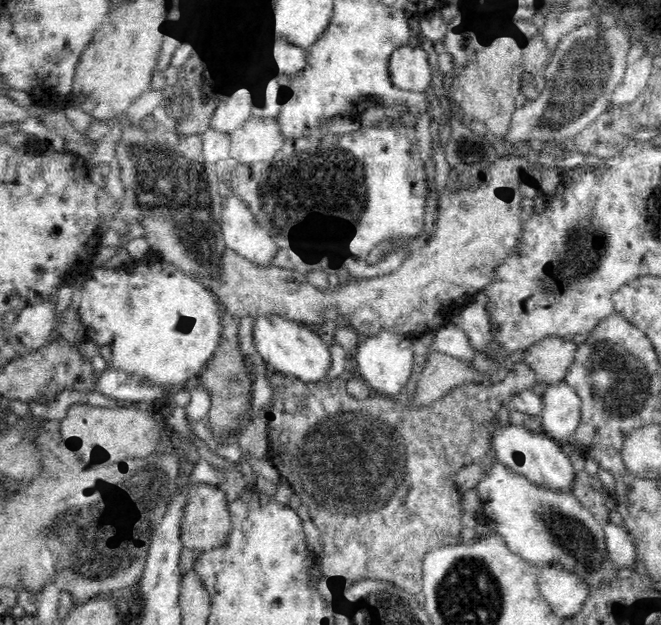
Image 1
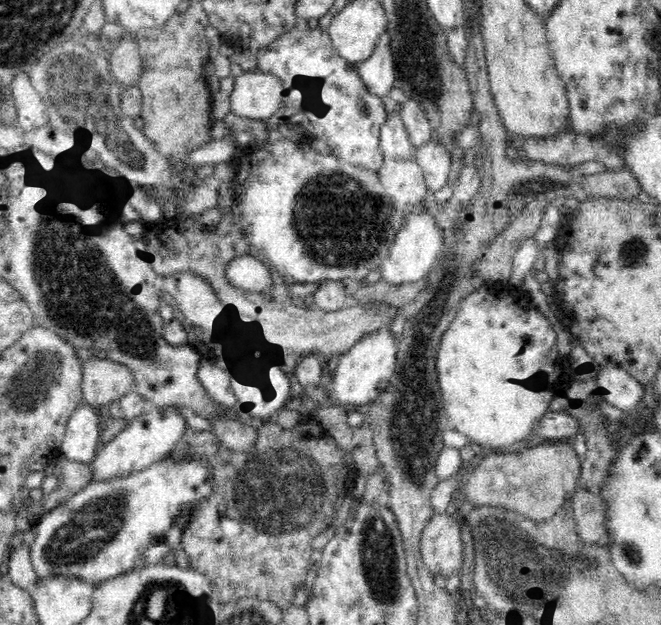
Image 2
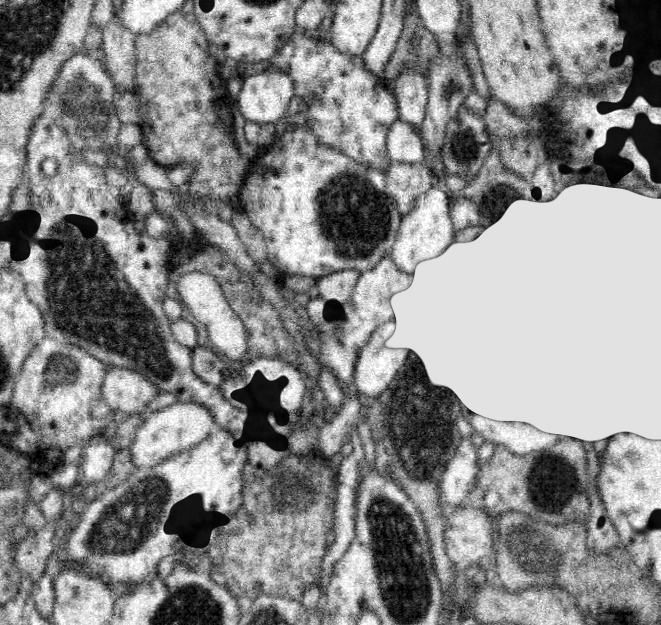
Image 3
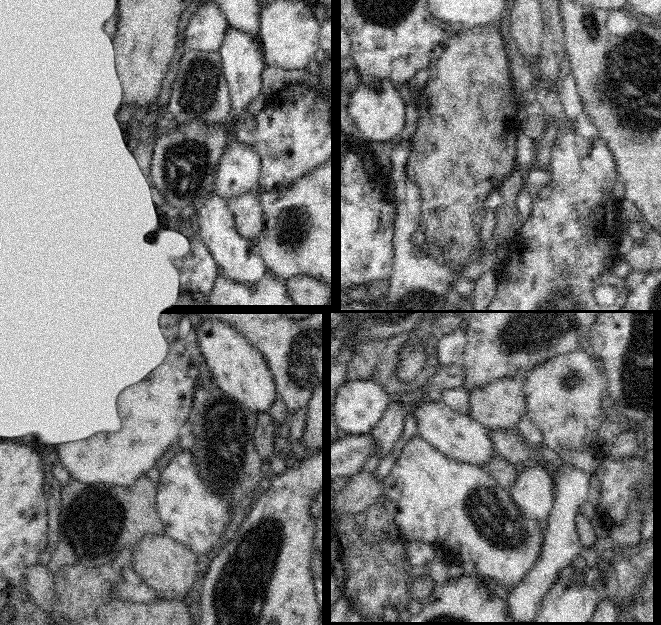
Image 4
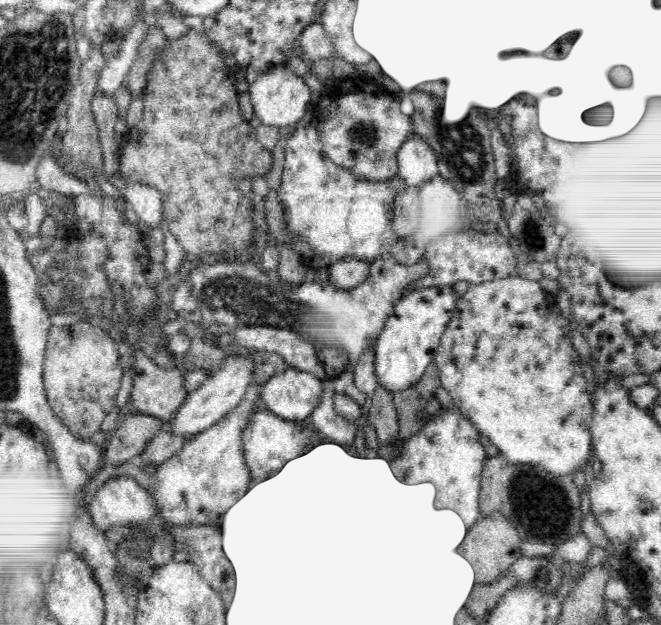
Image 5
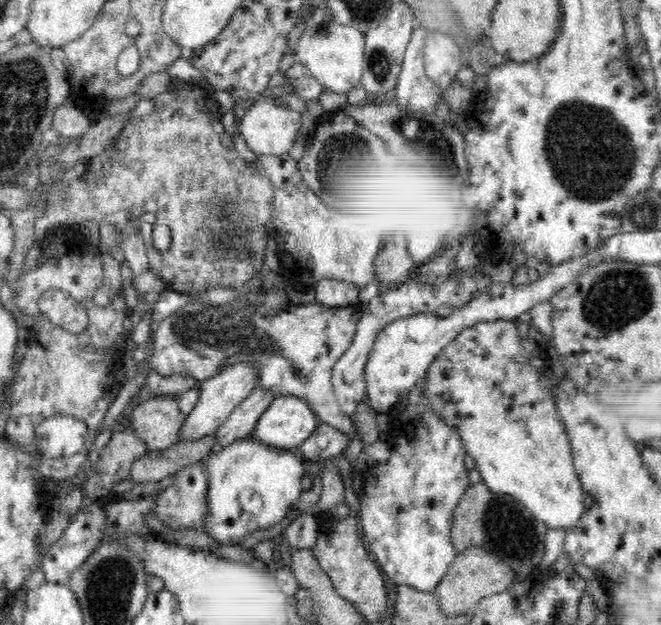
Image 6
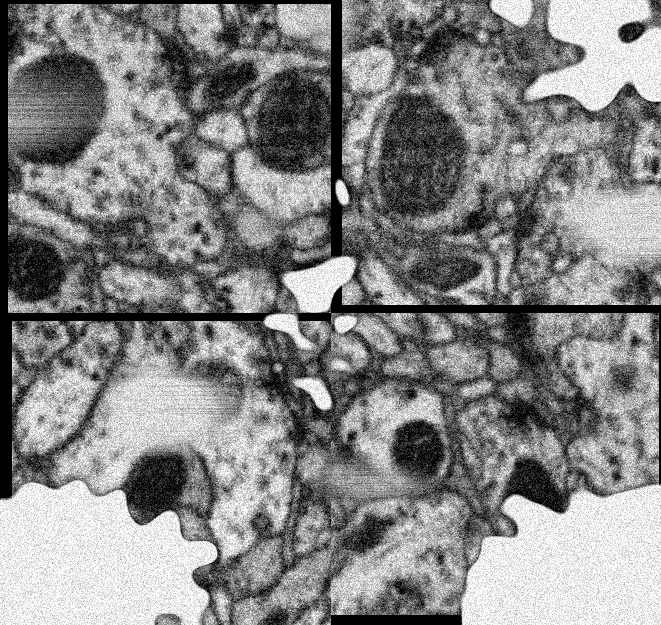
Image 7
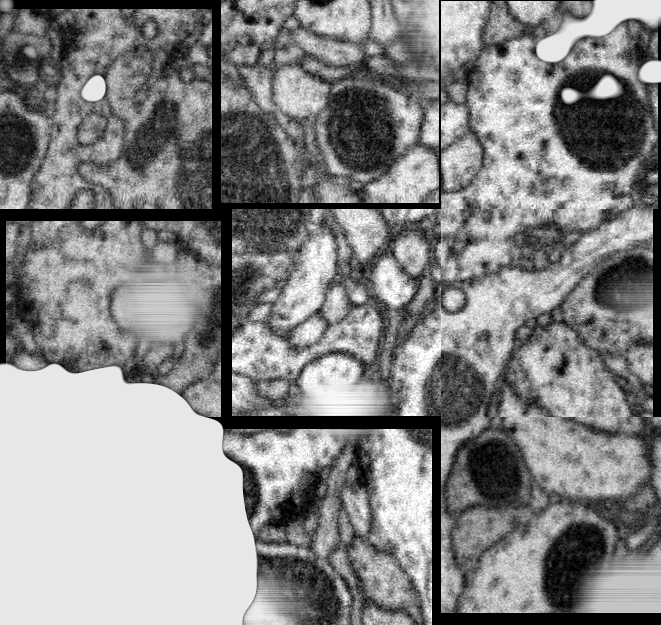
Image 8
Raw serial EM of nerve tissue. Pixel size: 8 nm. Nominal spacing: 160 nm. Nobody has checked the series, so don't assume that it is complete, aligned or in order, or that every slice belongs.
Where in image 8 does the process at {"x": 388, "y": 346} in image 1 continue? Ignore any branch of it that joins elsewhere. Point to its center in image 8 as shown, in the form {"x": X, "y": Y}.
{"x": 327, "y": 380}

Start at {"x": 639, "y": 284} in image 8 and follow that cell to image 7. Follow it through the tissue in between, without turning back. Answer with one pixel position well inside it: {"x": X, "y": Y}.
{"x": 26, "y": 288}

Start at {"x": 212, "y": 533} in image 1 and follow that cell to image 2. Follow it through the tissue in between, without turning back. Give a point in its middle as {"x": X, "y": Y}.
{"x": 441, "y": 548}

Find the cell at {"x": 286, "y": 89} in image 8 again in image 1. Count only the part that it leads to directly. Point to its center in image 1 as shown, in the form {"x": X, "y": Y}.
{"x": 409, "y": 70}

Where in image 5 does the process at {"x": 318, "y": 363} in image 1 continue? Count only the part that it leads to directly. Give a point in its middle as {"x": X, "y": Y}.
{"x": 408, "y": 343}

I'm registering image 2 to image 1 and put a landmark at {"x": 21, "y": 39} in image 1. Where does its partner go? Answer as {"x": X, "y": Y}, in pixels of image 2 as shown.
{"x": 637, "y": 82}

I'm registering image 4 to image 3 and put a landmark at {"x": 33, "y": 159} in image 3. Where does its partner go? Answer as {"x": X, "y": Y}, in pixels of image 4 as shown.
{"x": 619, "y": 169}

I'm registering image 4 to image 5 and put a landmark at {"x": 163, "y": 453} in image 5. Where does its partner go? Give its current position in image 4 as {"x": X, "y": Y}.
{"x": 477, "y": 466}

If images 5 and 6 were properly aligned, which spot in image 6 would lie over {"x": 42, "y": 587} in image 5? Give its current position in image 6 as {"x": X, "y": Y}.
{"x": 20, "y": 611}

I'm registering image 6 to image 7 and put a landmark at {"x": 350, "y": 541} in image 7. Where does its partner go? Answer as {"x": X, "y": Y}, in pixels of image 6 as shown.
{"x": 295, "y": 609}

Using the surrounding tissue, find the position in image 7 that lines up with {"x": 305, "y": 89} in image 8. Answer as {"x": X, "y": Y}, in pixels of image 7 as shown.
{"x": 353, "y": 74}

